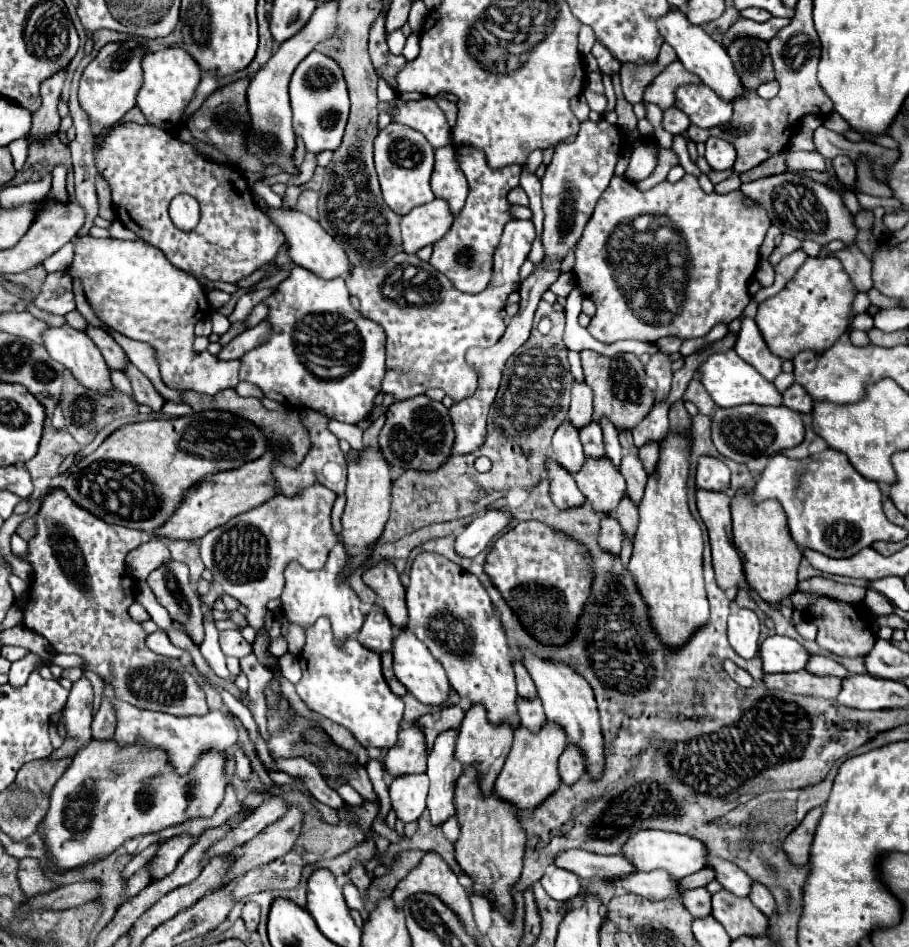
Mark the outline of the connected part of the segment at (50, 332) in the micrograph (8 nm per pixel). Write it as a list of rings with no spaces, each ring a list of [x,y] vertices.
[[[68,323],[60,325],[60,327],[48,327],[42,333],[42,341],[44,347],[48,351],[48,355],[52,359],[56,359],[58,363],[62,363],[66,369],[72,371],[72,375],[88,389],[96,389],[98,393],[108,393],[108,389],[112,389],[110,383],[110,371],[108,365],[104,361],[104,357],[100,357],[100,351],[96,349],[96,345],[92,343],[92,339],[86,337],[84,331],[78,331],[74,327],[70,327]]]

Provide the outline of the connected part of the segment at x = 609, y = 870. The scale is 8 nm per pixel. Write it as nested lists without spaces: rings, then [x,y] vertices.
[[[570,849],[568,853],[560,853],[560,857],[556,857],[556,867],[572,871],[578,877],[586,877],[590,881],[624,877],[634,871],[632,865],[624,861],[624,857],[600,857],[596,853],[584,853],[582,849]]]

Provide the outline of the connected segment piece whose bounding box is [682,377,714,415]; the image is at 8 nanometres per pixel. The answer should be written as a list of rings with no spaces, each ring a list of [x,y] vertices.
[[[694,377],[688,383],[688,389],[686,389],[682,399],[692,401],[700,409],[700,413],[704,413],[704,415],[712,415],[712,411],[714,411],[714,401],[712,401],[712,397],[708,395],[708,391],[704,389],[704,385],[702,385],[702,381],[698,377]]]

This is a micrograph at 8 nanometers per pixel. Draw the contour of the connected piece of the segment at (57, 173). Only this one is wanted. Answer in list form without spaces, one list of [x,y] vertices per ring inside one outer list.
[[[58,165],[52,171],[52,187],[50,193],[57,198],[61,199],[63,202],[67,201],[67,189],[66,189],[66,178],[67,170],[64,165]]]

